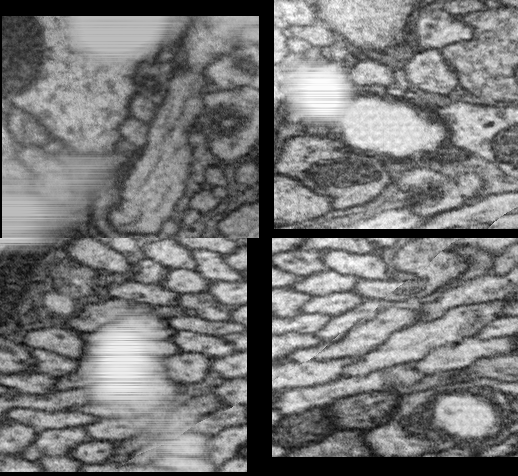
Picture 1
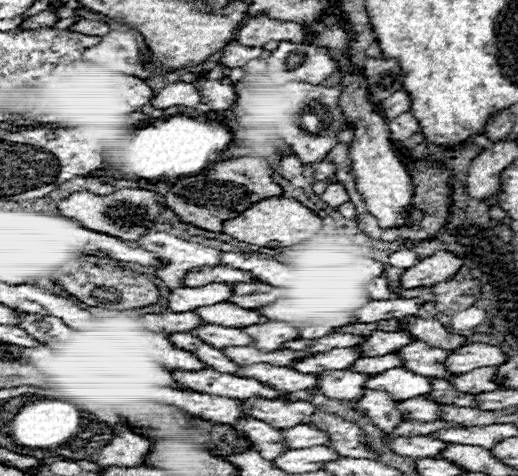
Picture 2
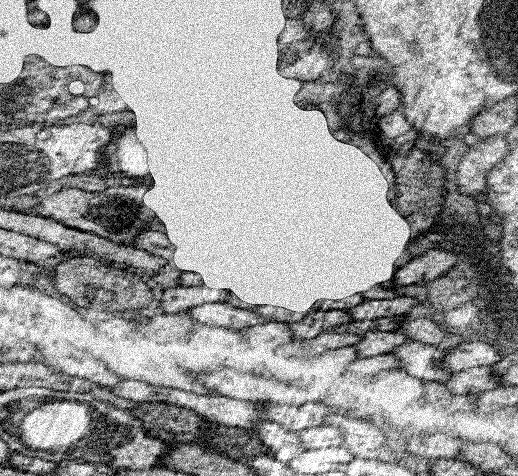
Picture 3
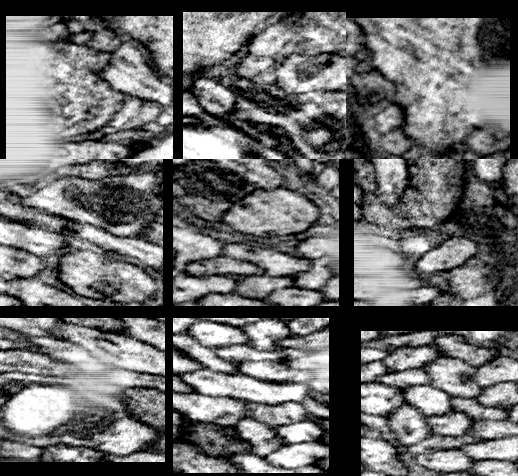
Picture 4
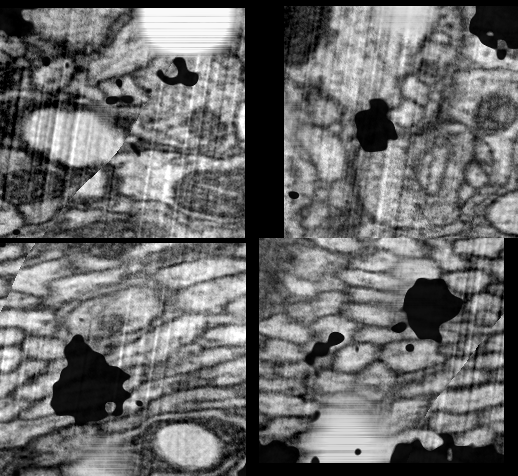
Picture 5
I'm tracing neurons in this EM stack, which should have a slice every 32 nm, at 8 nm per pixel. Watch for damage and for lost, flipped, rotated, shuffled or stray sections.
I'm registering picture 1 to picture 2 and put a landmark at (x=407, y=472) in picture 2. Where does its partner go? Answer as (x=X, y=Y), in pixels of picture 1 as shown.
(x=117, y=456)

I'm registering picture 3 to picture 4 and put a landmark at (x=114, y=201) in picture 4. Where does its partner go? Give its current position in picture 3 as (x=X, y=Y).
(x=114, y=212)

